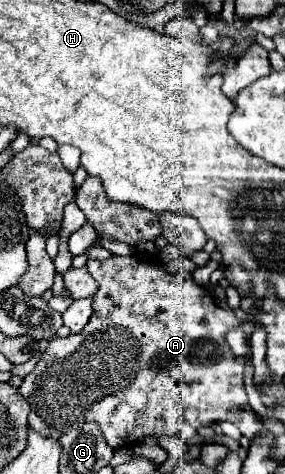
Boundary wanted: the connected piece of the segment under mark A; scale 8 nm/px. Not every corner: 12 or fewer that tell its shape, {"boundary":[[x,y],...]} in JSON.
{"boundary":[[136,255],[88,261],[94,313],[18,387],[50,439],[234,423],[238,325]]}

